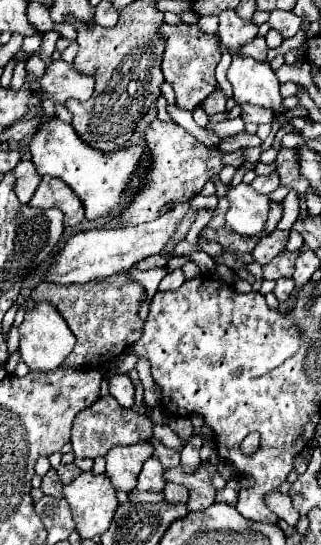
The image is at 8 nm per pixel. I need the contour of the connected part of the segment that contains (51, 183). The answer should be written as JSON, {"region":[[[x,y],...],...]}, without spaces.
{"region":[[[42,177],[30,205],[40,209],[58,207],[64,213],[64,227],[74,227],[84,219],[82,201],[76,197],[76,193],[72,193],[72,189],[68,189],[68,185],[64,185],[64,181],[54,177]]]}

